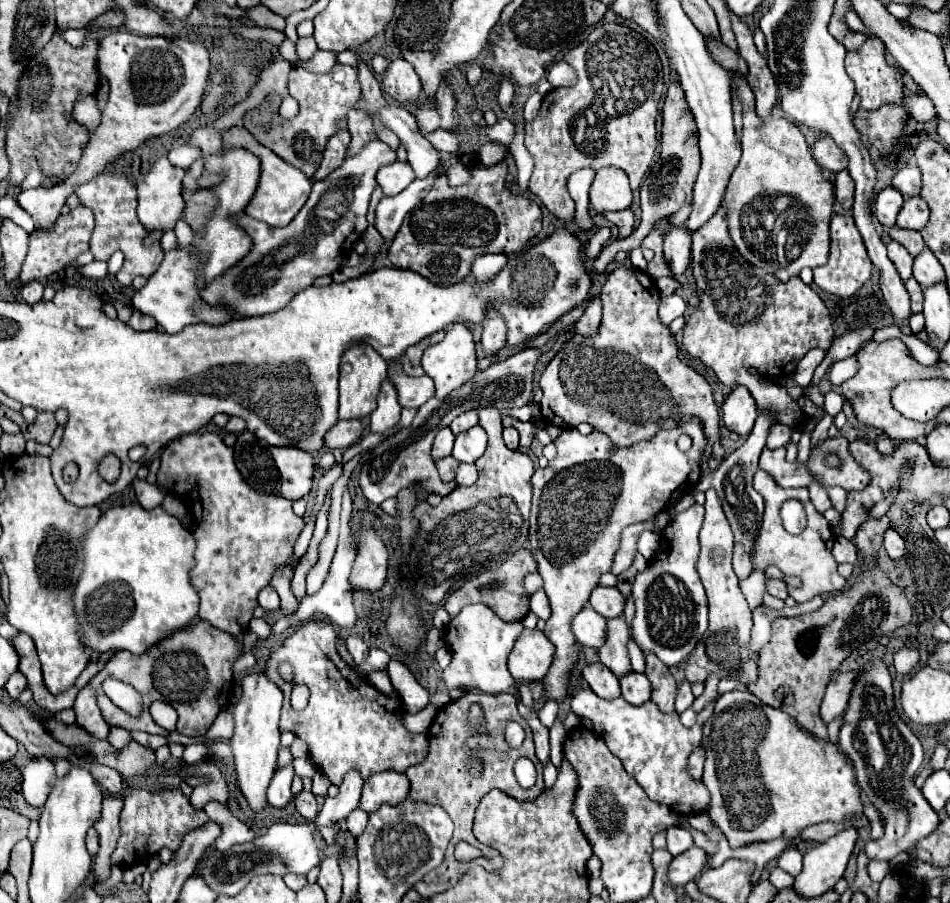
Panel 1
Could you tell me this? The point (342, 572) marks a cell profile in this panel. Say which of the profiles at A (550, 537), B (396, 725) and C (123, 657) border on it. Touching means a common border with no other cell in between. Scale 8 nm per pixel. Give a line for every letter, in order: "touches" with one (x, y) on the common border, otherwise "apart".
A: apart
B: touches (322, 619)
C: apart

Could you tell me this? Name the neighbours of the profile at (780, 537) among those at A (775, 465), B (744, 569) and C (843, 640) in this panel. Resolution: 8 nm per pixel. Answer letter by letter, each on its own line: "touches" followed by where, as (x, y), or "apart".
A: touches (778, 483)
B: touches (750, 562)
C: touches (836, 592)

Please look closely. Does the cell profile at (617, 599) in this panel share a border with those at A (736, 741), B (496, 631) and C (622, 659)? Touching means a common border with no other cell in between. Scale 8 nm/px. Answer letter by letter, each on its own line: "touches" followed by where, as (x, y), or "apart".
A: apart
B: apart
C: touches (614, 617)

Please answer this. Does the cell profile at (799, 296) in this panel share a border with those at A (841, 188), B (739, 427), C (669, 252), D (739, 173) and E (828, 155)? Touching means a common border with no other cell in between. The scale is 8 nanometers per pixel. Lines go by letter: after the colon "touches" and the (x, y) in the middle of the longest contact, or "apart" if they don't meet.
A: apart
B: touches (741, 385)
C: touches (691, 249)
D: touches (744, 256)
E: apart

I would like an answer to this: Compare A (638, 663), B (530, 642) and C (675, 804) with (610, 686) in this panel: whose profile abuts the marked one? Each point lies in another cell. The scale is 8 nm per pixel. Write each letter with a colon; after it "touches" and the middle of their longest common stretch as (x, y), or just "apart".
A: apart
B: apart
C: touches (601, 697)

